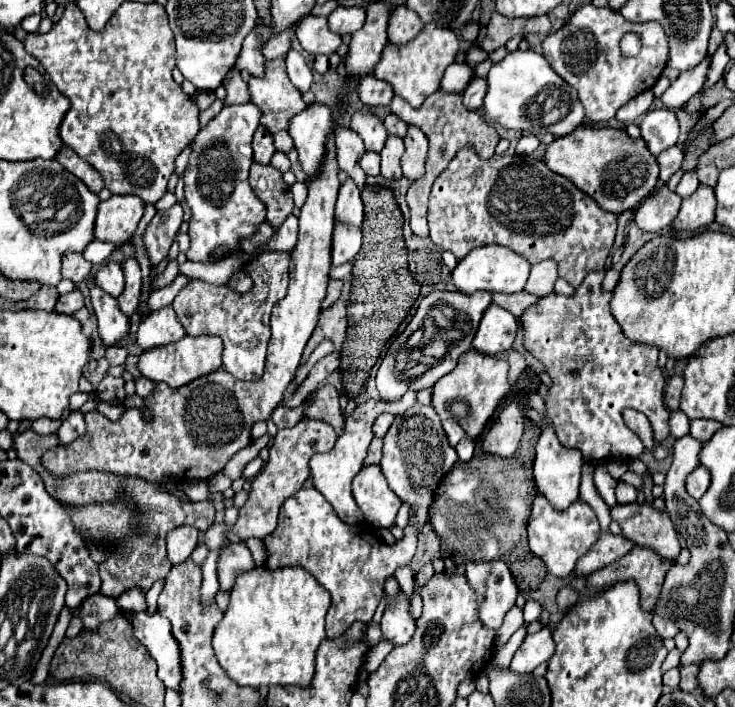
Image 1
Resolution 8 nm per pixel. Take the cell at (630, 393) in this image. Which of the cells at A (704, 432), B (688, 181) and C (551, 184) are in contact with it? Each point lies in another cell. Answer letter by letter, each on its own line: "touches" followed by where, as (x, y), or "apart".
A: apart
B: apart
C: touches (587, 275)

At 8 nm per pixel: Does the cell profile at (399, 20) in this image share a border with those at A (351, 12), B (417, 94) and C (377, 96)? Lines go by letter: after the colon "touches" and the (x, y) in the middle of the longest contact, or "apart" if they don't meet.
A: apart
B: touches (409, 41)
C: apart

